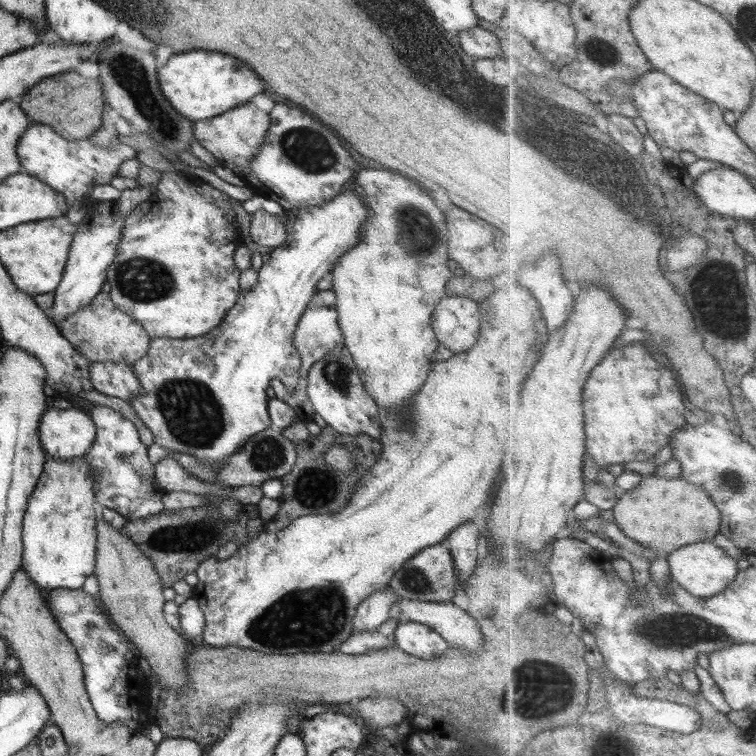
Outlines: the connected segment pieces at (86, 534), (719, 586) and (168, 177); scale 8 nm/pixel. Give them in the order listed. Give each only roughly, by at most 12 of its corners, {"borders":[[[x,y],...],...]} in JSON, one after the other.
{"borders":[[[85,457],[48,461],[23,518],[22,569],[82,589],[102,510]],[[715,541],[669,558],[674,578],[698,598],[726,592],[741,564]],[[164,171],[125,218],[109,298],[201,337],[242,292],[234,202]]]}

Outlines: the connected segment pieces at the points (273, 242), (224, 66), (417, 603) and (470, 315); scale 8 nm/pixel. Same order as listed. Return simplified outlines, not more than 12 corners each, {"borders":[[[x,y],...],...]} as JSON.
{"borders":[[[258,210],[250,236],[259,246],[278,248],[287,238],[274,214]],[[175,52],[157,69],[162,95],[192,122],[264,92],[244,62]],[[396,598],[389,614],[452,648],[481,650],[477,620],[454,603]],[[444,296],[432,328],[439,344],[466,352],[478,340],[480,302]]]}

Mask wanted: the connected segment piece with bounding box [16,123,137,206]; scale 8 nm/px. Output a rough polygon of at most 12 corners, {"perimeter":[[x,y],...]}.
{"perimeter":[[30,124],[16,150],[25,173],[84,202],[137,150],[67,139]]}

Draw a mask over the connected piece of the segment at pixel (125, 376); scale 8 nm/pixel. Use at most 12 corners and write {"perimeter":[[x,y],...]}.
{"perimeter":[[91,362],[92,388],[132,400],[140,381],[129,364]]}

